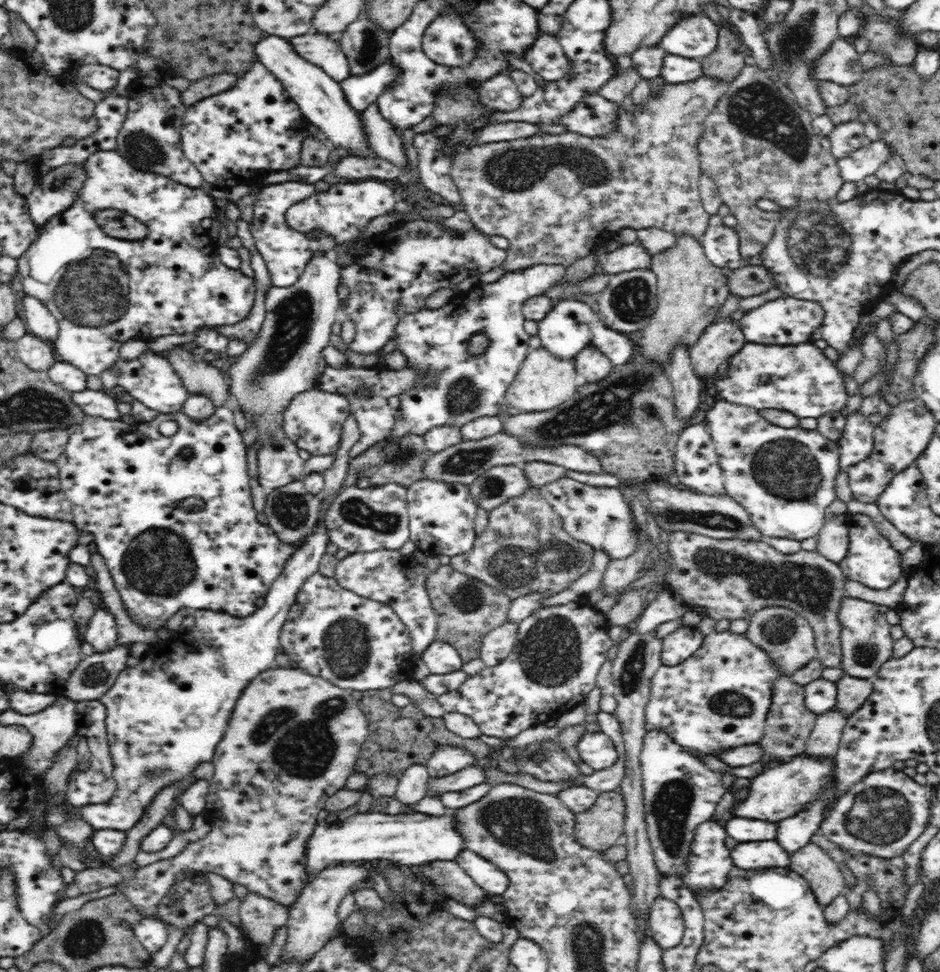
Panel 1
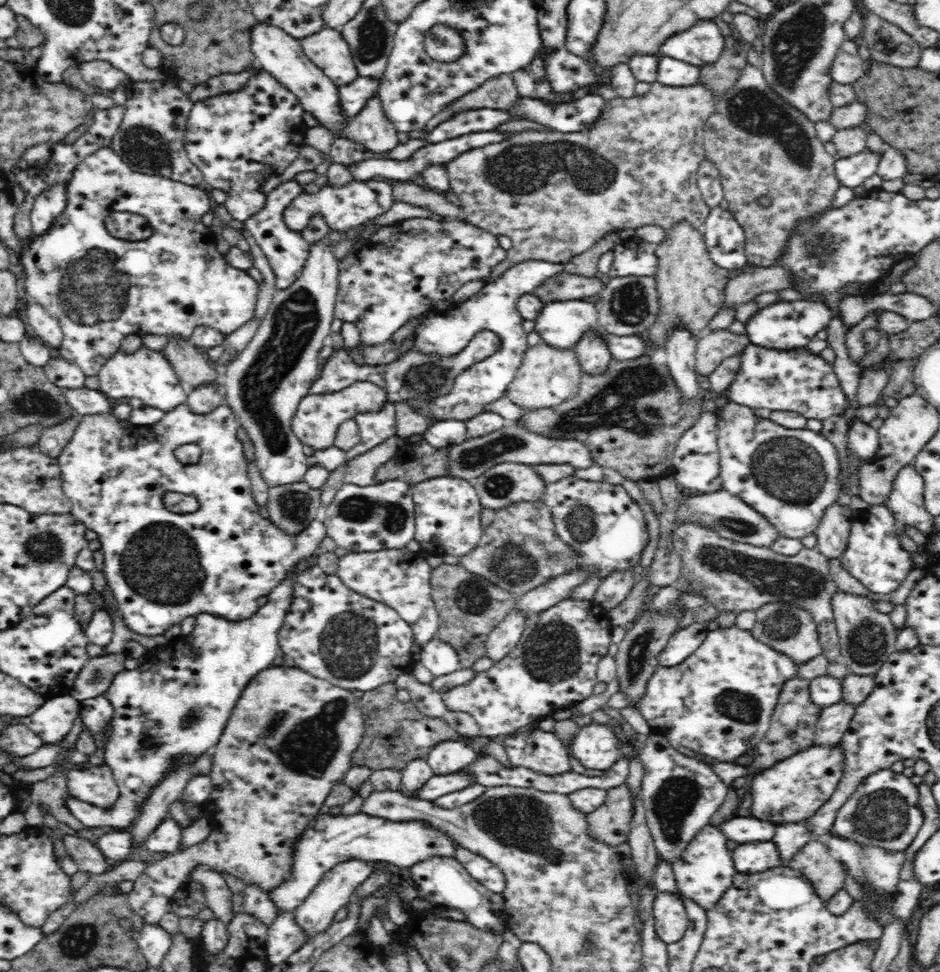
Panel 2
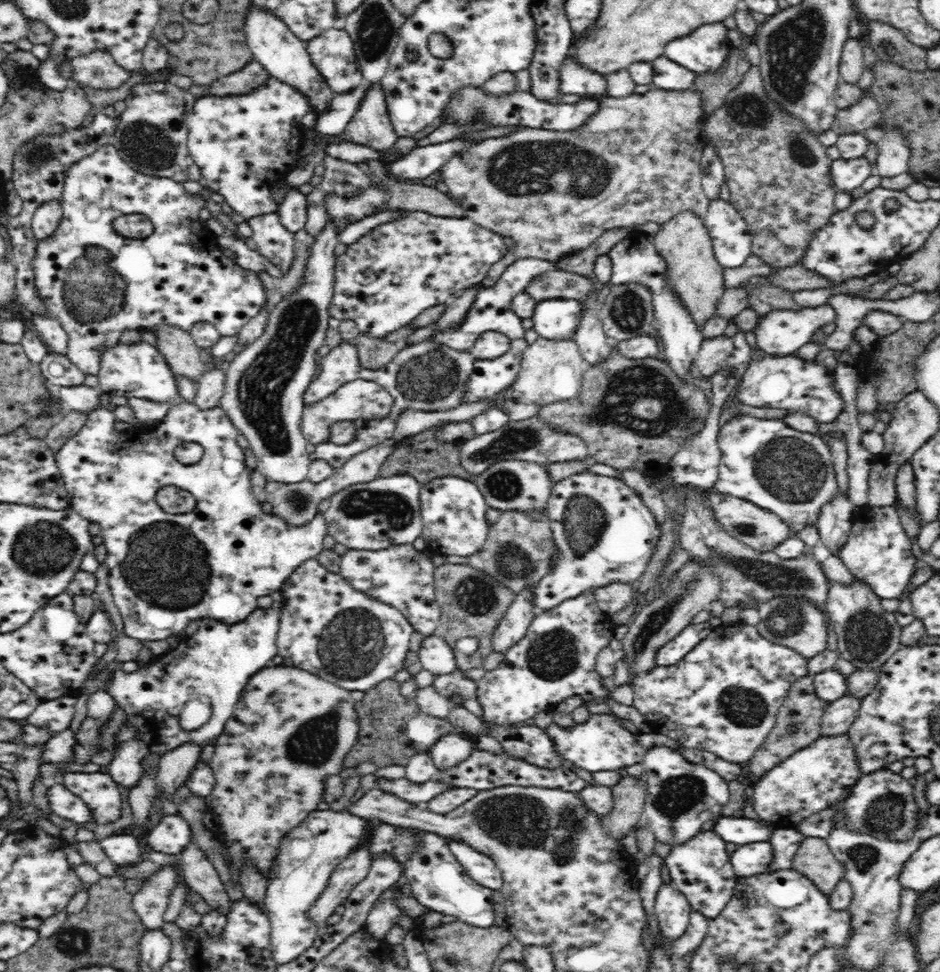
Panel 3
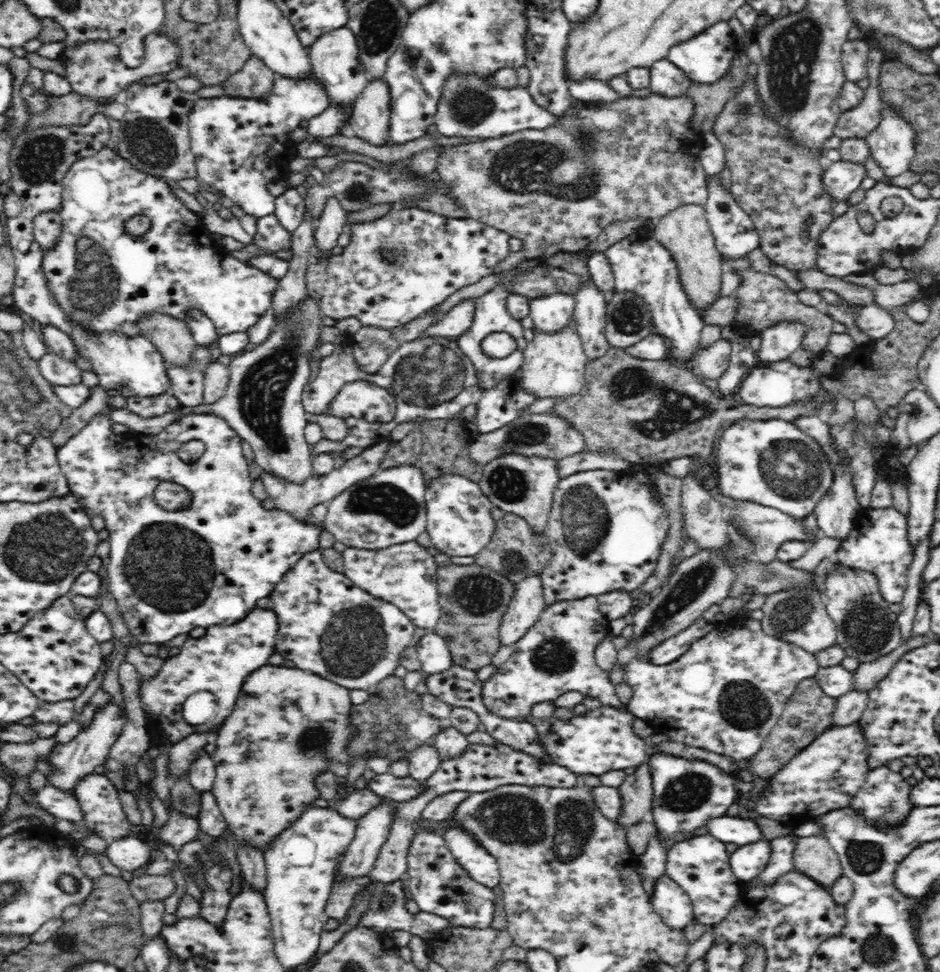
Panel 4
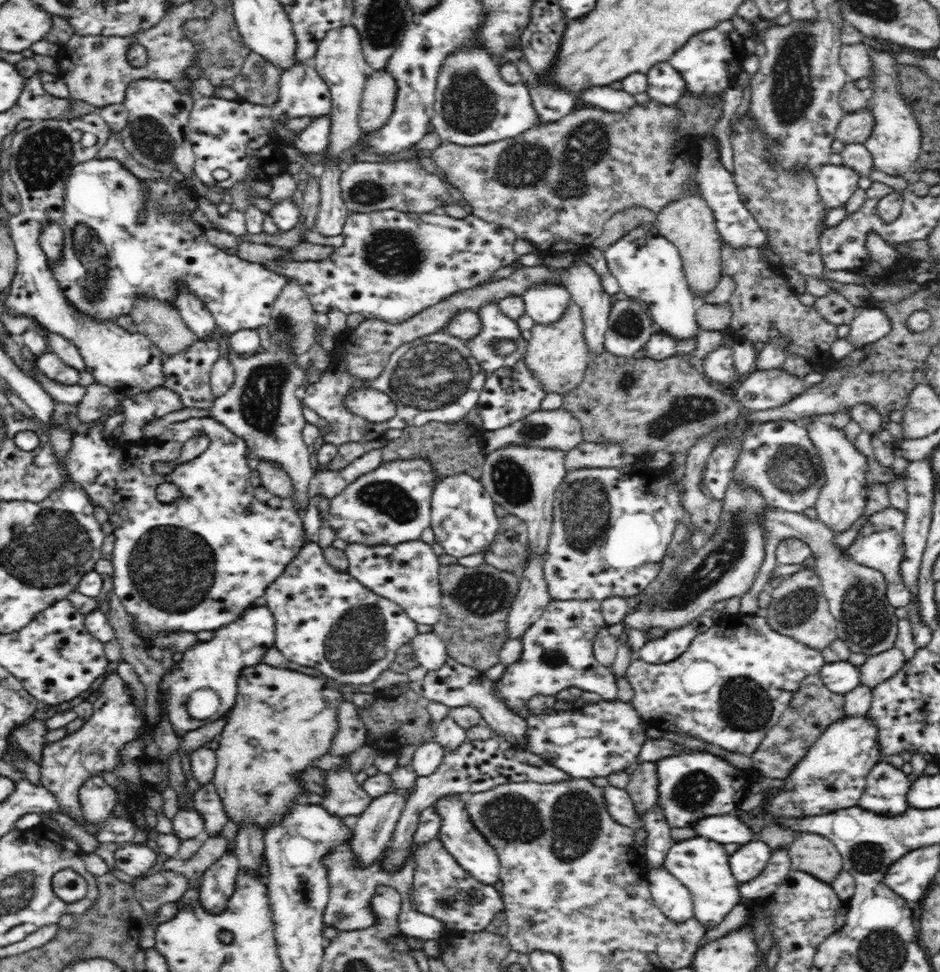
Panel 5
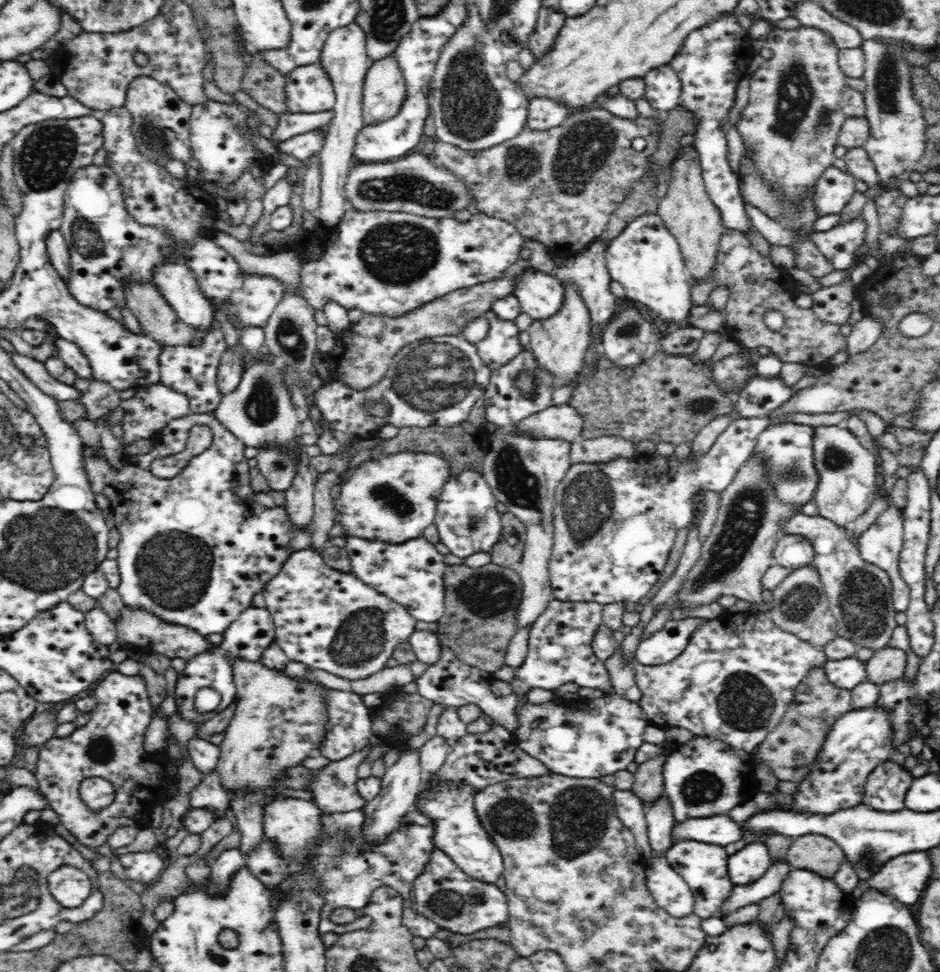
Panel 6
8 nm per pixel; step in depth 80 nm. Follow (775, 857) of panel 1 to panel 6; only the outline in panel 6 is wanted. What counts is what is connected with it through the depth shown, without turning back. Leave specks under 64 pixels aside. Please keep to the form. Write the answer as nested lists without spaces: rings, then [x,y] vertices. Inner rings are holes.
[[[760,842],[748,844],[729,856],[728,873],[735,886],[746,886],[760,880],[769,869],[772,859],[768,847]]]

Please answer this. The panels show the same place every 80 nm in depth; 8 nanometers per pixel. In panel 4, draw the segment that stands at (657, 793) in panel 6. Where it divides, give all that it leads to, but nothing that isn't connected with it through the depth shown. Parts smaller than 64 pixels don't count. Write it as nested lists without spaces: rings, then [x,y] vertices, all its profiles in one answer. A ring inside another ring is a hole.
[[[642,763],[636,772],[626,776],[622,786],[617,789],[620,792],[623,817],[615,822],[622,828],[641,823],[642,818],[651,810],[653,804],[654,788],[652,787],[652,773],[650,764]]]

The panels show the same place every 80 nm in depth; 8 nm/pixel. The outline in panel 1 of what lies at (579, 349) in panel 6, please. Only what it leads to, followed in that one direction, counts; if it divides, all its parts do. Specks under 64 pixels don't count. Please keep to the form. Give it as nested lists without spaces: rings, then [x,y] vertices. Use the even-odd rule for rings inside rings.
[[[543,347],[530,350],[524,358],[516,378],[508,387],[505,400],[512,411],[519,413],[545,412],[555,410],[560,404],[566,403],[577,391],[581,382],[575,369],[574,360],[564,360],[550,354]]]

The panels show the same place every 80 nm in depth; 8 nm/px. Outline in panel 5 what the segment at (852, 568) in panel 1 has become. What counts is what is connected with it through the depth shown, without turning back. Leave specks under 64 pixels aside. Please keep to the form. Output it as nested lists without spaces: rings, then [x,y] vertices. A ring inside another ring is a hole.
[[[892,506],[872,513],[868,518],[863,517],[861,527],[857,530],[854,542],[845,549],[845,554],[851,556],[856,564],[872,567],[879,570],[886,581],[886,596],[895,608],[908,606],[911,600],[910,589],[906,586],[900,574],[900,564],[904,560],[903,530],[905,527],[905,514]]]

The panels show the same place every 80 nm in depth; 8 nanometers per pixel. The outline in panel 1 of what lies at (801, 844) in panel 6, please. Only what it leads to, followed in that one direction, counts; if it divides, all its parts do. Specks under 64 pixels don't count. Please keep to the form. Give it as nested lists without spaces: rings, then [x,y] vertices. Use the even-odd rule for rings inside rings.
[[[810,842],[790,855],[790,869],[808,881],[822,907],[843,895],[846,883],[838,863],[814,843]]]

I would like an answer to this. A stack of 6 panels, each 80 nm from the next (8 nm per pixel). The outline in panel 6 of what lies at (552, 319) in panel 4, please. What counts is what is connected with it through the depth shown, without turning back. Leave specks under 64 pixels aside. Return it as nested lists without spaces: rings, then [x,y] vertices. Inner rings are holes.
[[[534,268],[526,269],[521,275],[514,277],[517,280],[515,284],[514,296],[518,298],[521,310],[532,317],[534,320],[552,317],[559,312],[563,306],[565,298],[565,286],[558,279],[551,275],[536,271]]]

